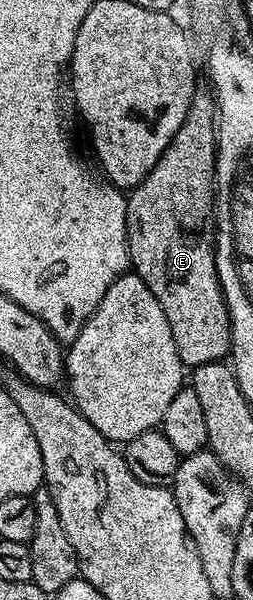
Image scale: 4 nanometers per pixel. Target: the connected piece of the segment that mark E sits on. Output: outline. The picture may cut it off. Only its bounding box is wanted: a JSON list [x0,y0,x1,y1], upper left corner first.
[125,89,231,369]

